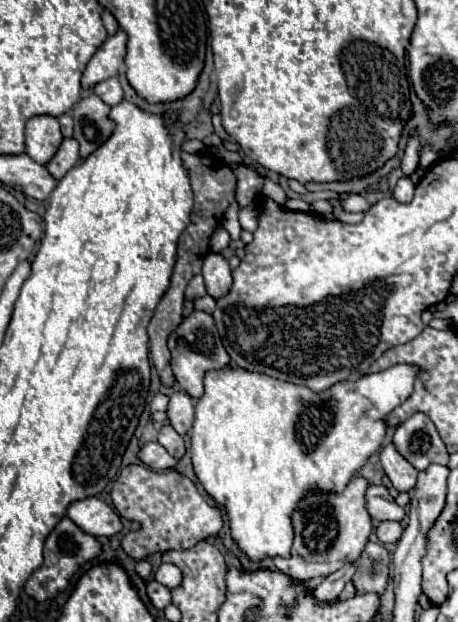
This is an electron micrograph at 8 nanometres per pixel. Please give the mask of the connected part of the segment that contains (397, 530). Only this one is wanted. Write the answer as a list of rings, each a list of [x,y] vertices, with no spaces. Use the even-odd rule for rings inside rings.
[[[382,521],[376,527],[376,537],[380,543],[396,543],[402,537],[402,525],[398,521]]]

